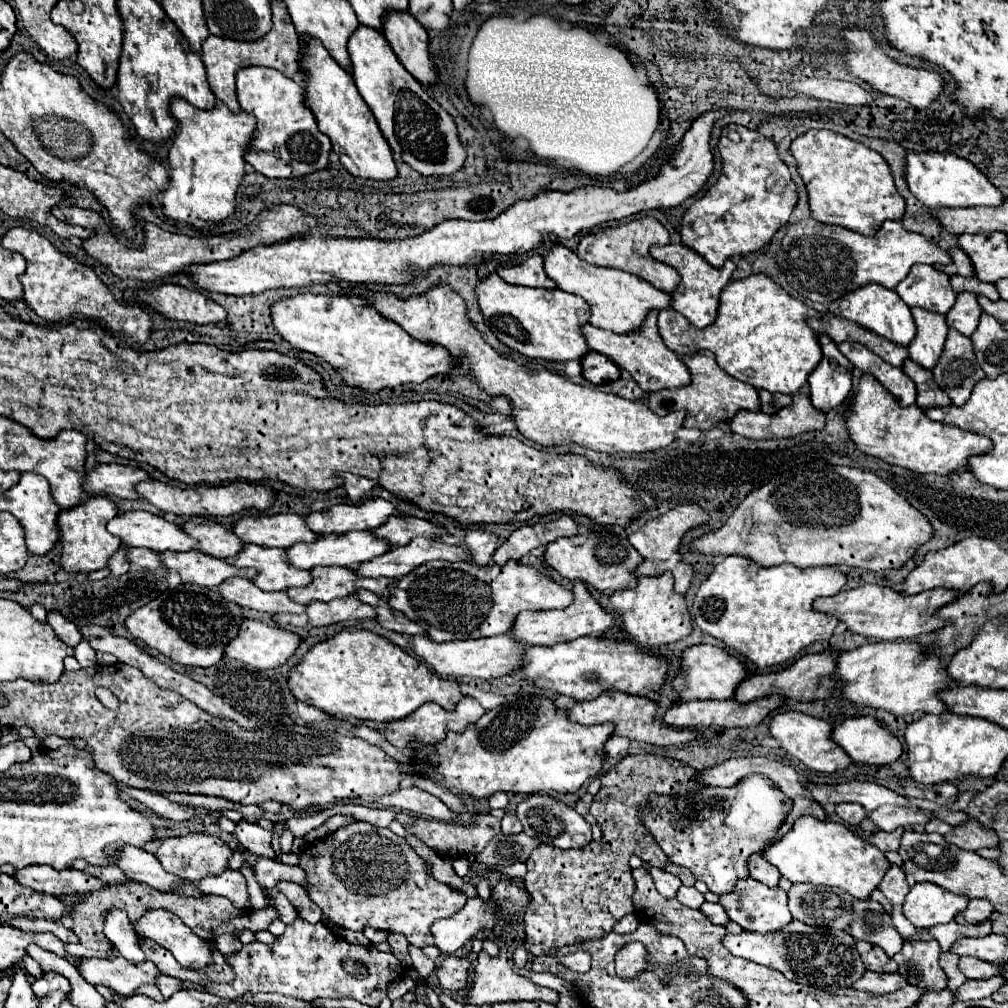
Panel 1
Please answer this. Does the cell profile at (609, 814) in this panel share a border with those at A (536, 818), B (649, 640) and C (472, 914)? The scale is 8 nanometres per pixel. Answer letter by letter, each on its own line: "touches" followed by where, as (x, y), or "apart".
A: touches (564, 848)
B: apart
C: touches (527, 895)

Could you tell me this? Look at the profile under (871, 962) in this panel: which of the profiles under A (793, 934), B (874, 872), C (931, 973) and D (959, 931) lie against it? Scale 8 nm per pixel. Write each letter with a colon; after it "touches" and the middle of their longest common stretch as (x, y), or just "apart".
A: touches (859, 956)
B: apart
C: touches (895, 963)
D: apart

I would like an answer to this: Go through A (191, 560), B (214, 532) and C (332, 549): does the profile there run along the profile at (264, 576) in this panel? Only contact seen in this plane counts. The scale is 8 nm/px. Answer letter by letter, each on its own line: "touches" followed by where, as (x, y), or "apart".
A: touches (245, 568)
B: touches (239, 552)
C: touches (293, 564)

